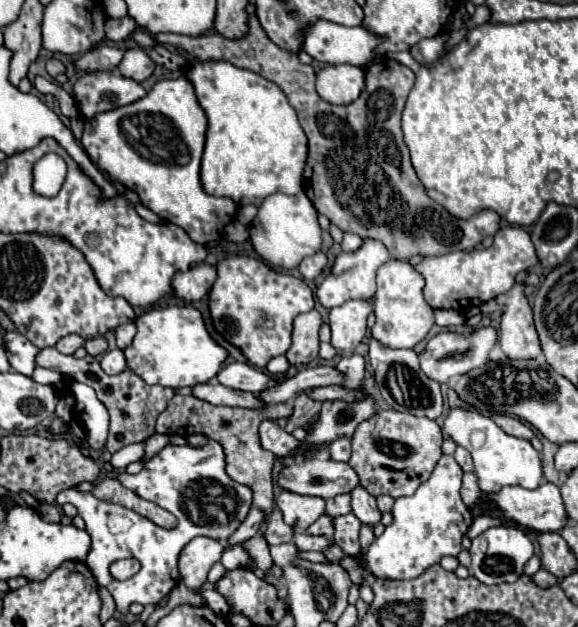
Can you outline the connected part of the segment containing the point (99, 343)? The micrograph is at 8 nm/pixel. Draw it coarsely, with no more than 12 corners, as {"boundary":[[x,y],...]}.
{"boundary":[[103,337],[87,339],[85,349],[89,355],[101,355],[107,351]]}

